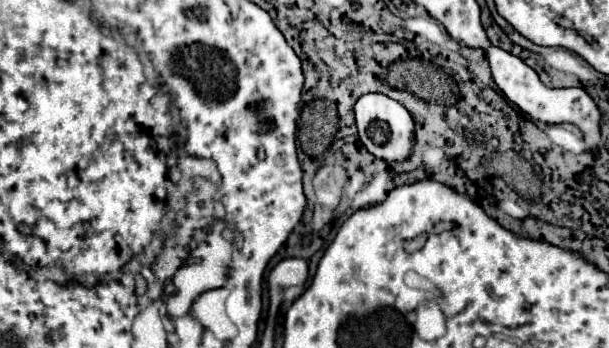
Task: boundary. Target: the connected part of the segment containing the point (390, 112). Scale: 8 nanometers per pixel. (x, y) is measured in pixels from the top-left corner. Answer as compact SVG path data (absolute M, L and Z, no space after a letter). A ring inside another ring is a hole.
M369 93L369 95L363 95L357 99L355 103L355 119L357 119L357 129L359 129L359 139L363 141L363 145L379 159L387 161L387 163L393 163L393 161L405 161L411 157L413 153L413 145L415 145L415 123L413 123L413 117L409 115L409 111L395 99L387 97L387 95L381 95L381 93ZM373 121L385 121L389 125L389 131L391 131L391 137L387 139L385 145L373 145L371 137L369 137L369 125Z

